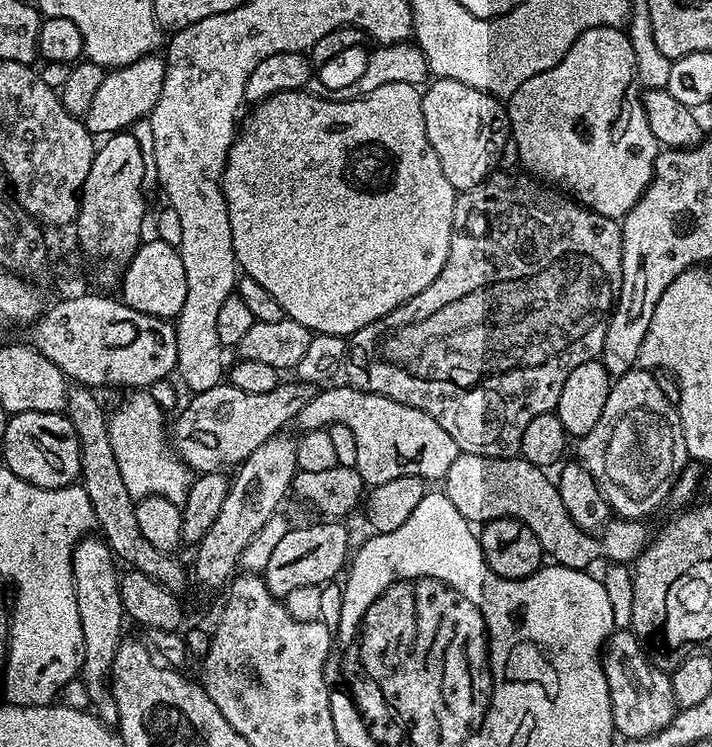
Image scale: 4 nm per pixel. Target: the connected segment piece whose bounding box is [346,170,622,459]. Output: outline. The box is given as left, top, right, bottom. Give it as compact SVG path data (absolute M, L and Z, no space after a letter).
M500 170L489 176L484 183L459 193L454 206L450 254L446 258L446 266L442 266L442 274L438 274L438 278L434 278L434 282L430 282L426 290L414 294L414 298L410 298L405 304L390 310L390 314L370 322L370 326L362 326L362 330L354 333L346 344L347 383L351 387L394 398L394 402L402 402L430 414L430 418L434 418L434 422L438 422L438 426L442 426L442 430L446 430L446 434L454 438L461 453L469 452L500 459L520 456L522 434L526 425L533 418L538 418L538 414L546 414L555 409L558 394L562 394L562 386L566 386L566 378L570 378L570 370L574 370L574 366L582 366L582 362L590 362L599 357L606 342L608 319L616 307L616 298L620 295L622 286L620 224L590 211L563 191L545 186L531 175L516 175L520 174Z

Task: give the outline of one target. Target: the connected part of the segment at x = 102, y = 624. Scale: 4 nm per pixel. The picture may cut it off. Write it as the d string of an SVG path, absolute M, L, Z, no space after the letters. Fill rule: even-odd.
M89 534L76 545L72 555L72 573L74 574L74 598L78 602L78 618L82 618L82 642L84 643L84 661L80 667L79 679L88 685L88 708L93 716L96 716L102 723L109 726L119 725L118 702L114 702L112 686L109 683L112 675L112 663L116 657L116 651L122 639L126 617L122 598L120 597L120 577L121 573L116 572L118 561L112 555L108 544L99 535Z

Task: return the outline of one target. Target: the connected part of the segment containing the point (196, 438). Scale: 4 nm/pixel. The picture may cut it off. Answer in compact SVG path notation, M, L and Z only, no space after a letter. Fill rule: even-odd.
M222 382L210 390L202 390L191 397L192 401L180 412L180 417L176 420L176 425L170 428L170 443L177 456L188 465L193 473L203 474L205 472L218 472L227 469L227 464L239 466L244 459L262 442L266 442L270 437L285 431L284 424L291 425L295 421L296 415L314 398L318 391L317 385L305 384L303 382L281 382L277 384L270 394L246 394L246 390L238 390L231 382Z

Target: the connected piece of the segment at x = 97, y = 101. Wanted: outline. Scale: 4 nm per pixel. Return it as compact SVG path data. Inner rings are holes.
M160 54L143 56L133 64L105 71L102 86L98 86L90 108L82 117L86 130L93 137L107 138L117 132L131 129L145 118L151 117L154 106L162 94L162 82L166 78L165 57Z

